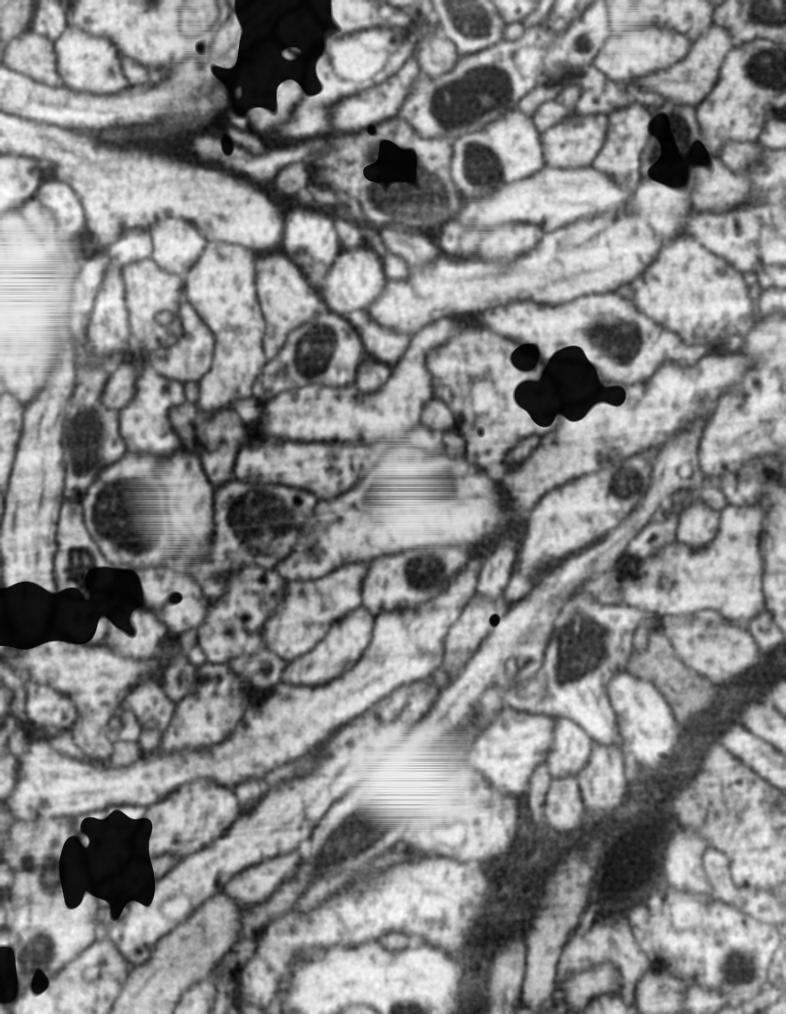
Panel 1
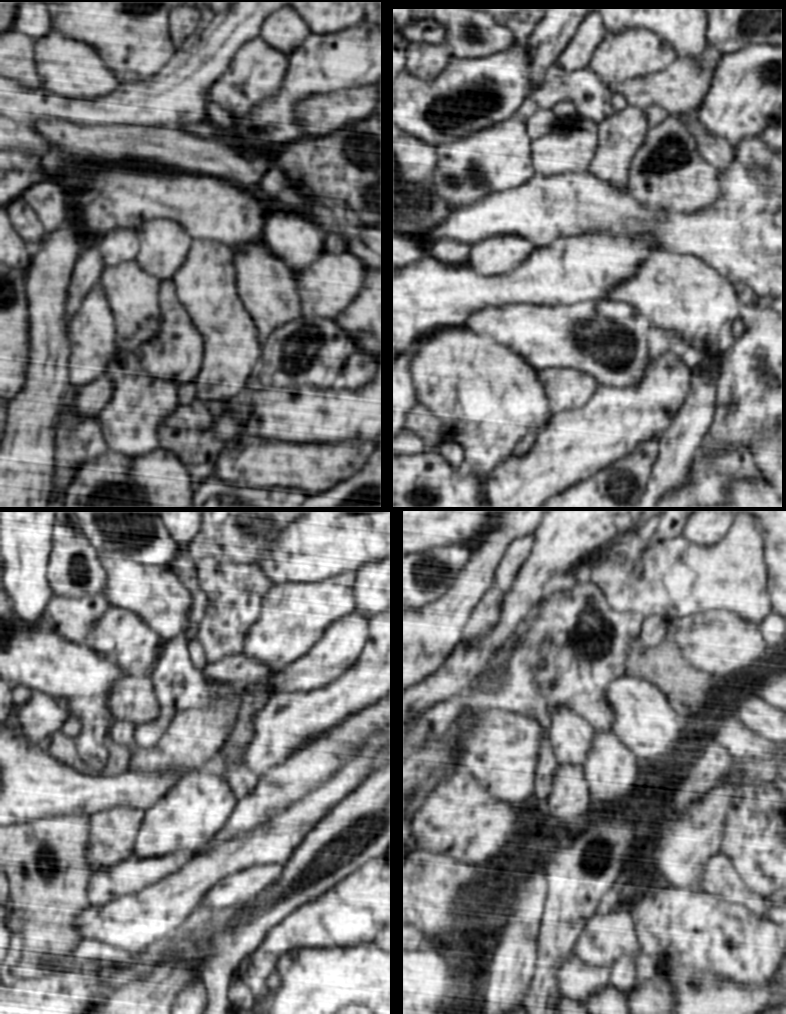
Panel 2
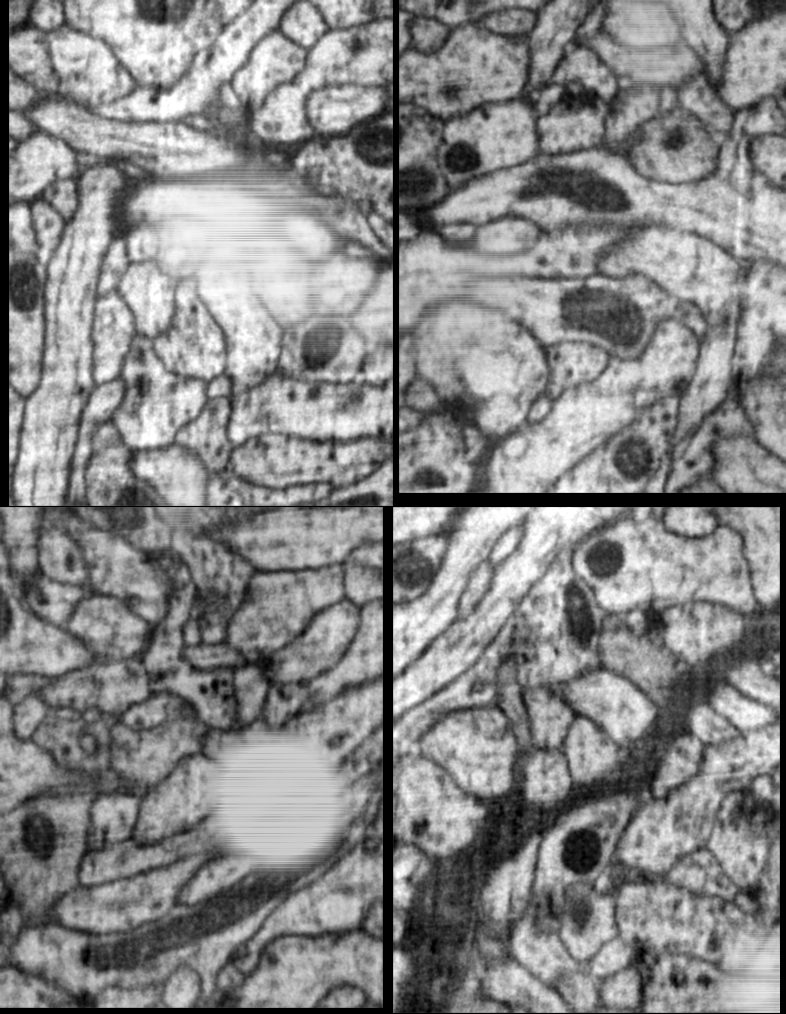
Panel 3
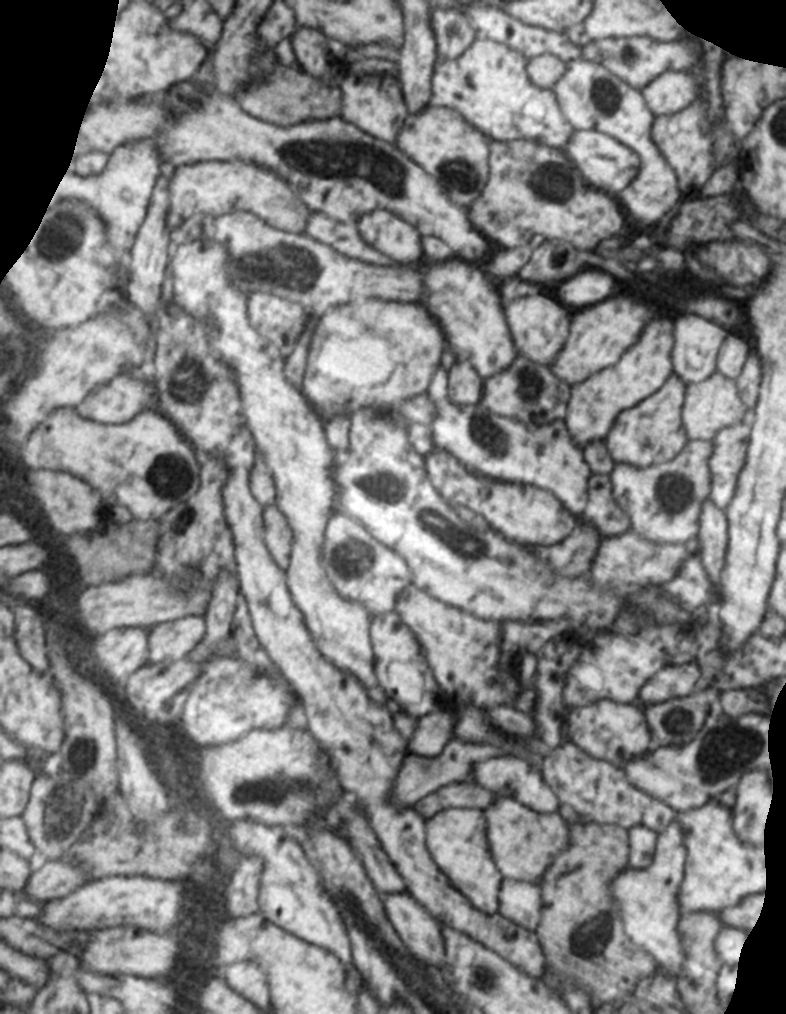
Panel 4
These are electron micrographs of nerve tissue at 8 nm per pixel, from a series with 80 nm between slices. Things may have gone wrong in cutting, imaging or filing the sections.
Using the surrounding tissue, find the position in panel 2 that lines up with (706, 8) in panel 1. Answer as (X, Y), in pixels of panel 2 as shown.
(701, 16)

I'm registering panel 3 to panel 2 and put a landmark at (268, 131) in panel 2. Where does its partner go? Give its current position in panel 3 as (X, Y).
(290, 129)

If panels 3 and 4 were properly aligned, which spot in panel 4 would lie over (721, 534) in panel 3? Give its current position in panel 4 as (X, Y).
(72, 409)

